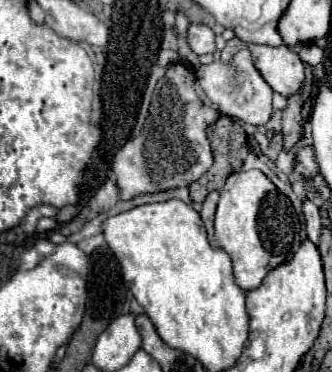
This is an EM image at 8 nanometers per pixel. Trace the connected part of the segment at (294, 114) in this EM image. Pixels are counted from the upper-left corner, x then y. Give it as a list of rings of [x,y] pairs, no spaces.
[[[305,66],[305,82],[303,86],[299,88],[299,92],[295,92],[293,96],[287,98],[287,106],[283,110],[283,136],[285,136],[285,148],[293,148],[297,144],[297,140],[301,138],[303,134],[303,120],[301,120],[301,106],[303,102],[311,96],[311,90],[313,90],[313,74],[311,74],[311,68]]]

